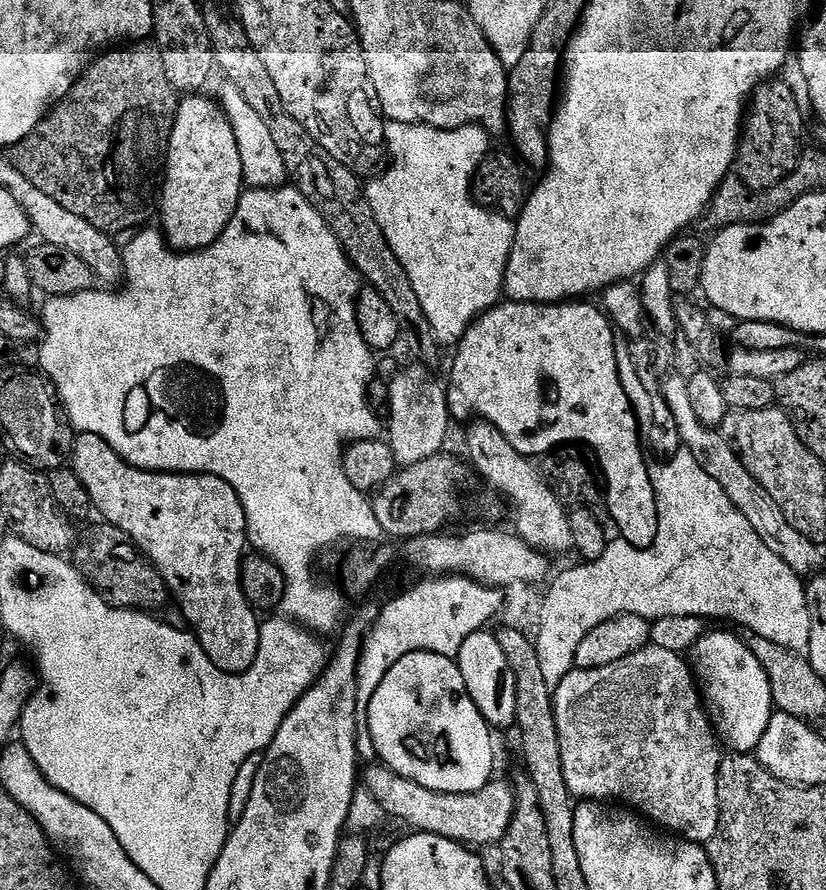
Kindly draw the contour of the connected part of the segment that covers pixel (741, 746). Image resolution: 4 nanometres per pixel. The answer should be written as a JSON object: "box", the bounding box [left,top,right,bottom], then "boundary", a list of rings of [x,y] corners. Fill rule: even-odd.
{"box":[694,632,774,754],"boundary":[[[716,632],[713,636],[705,635],[694,649],[694,675],[700,689],[702,703],[708,713],[708,719],[712,721],[713,729],[722,741],[725,749],[736,754],[748,754],[759,748],[760,739],[768,730],[768,724],[774,715],[774,703],[772,701],[772,683],[762,666],[762,662],[756,657],[755,651],[749,649],[736,636],[728,632]]]}

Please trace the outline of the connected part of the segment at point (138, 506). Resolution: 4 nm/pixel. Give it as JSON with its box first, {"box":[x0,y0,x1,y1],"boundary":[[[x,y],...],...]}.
{"box":[70,434,262,674],"boundary":[[[80,434],[75,438],[76,449],[70,464],[86,486],[95,511],[100,511],[118,531],[125,532],[129,536],[125,537],[155,564],[214,666],[233,674],[249,671],[260,655],[262,620],[246,598],[244,583],[240,581],[246,559],[244,547],[249,547],[250,537],[248,519],[234,486],[217,476],[146,472],[128,464],[105,440],[94,434]]]}

